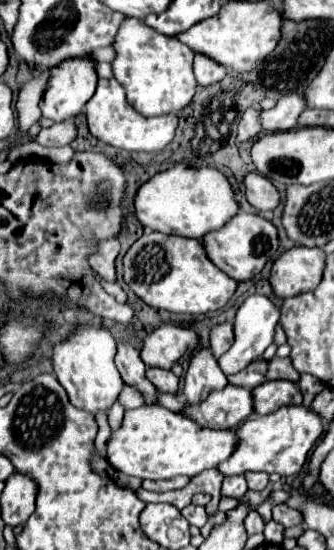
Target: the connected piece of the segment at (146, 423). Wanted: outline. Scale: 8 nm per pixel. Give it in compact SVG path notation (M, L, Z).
M147 406L127 410L119 430L113 430L107 440L107 462L135 478L149 480L169 480L179 474L167 472L197 472L219 466L227 456L231 456L235 448L235 432L233 430L209 430L199 426L187 416L171 412L163 406Z

